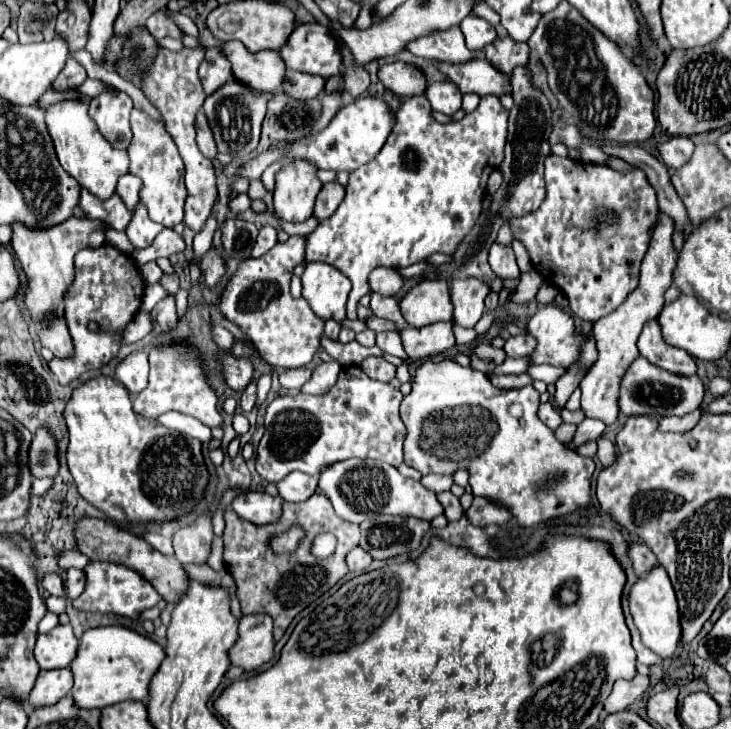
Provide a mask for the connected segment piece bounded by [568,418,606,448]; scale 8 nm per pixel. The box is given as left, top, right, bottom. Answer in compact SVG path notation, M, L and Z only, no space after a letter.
M584 418L580 424L578 424L578 430L576 430L576 436L574 436L574 442L568 444L568 448L576 448L578 444L584 444L588 440L596 440L602 432L604 432L606 424L602 420L592 420L592 418Z

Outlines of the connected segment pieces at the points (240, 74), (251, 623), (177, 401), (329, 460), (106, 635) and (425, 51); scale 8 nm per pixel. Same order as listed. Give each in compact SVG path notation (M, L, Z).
M228 42L222 46L224 56L232 64L236 80L248 84L252 90L276 92L282 86L286 66L278 52L248 52L240 42Z
M266 614L242 616L238 626L238 640L228 650L230 664L242 670L258 670L274 656L272 618Z
M168 346L168 348L150 348L150 378L148 388L134 400L134 412L144 418L158 418L168 410L176 410L188 416L198 418L206 426L220 426L222 414L216 410L218 398L214 390L204 380L204 370L196 354L188 346Z
M344 366L338 374L336 384L320 396L312 394L296 394L274 398L264 416L264 436L258 444L258 474L266 482L280 482L286 474L300 470L310 476L318 476L318 470L326 468L328 464L336 464L348 458L372 458L382 460L392 466L402 464L402 444L406 436L406 428L398 416L398 406L402 402L400 390L392 388L390 384L372 380L362 372L360 366Z
M122 626L90 628L82 634L78 656L72 662L72 698L78 708L106 708L124 700L148 700L148 684L164 658L164 650L154 640Z
M458 26L450 28L446 32L436 32L436 34L418 38L418 40L410 42L406 48L412 54L416 54L420 58L426 58L434 64L438 64L438 62L464 64L464 62L470 62L470 60L478 58L478 54L480 54L480 52L472 52L472 50L466 48L462 30Z

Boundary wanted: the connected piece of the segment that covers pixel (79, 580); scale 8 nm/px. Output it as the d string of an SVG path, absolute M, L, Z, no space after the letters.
M68 568L68 582L66 582L66 592L68 592L68 598L70 598L70 600L78 598L78 596L84 592L84 586L86 586L86 580L84 580L84 570L78 570L78 568Z

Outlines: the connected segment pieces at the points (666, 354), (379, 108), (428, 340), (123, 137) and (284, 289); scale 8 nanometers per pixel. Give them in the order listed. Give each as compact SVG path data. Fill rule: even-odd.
M650 320L648 324L644 324L644 330L638 338L638 350L640 350L640 356L644 356L650 364L658 368L664 368L668 372L682 374L682 376L696 374L694 358L688 356L688 352L666 344L664 338L660 336L660 324L656 324L656 320Z
M372 96L356 98L354 102L342 106L336 112L336 116L332 118L332 122L322 132L296 142L290 148L288 156L306 158L324 170L352 172L358 166L370 162L380 152L380 148L384 146L384 140L388 138L388 132L392 132L392 116L394 116L394 112L384 100L372 98Z
M452 320L428 324L424 328L408 326L404 332L400 332L408 358L424 360L434 354L442 354L442 352L450 350L456 344L452 326L454 326Z
M110 92L100 94L90 100L90 118L96 122L100 134L112 144L116 150L126 150L132 138L128 116L132 110L132 100L128 94Z
M290 236L286 244L276 244L266 256L258 258L258 260L244 260L236 274L230 278L230 282L226 284L218 308L220 312L234 324L240 326L240 330L244 334L248 334L248 338L252 340L254 348L260 352L260 356L264 356L264 360L272 366L278 368L302 368L308 366L310 360L314 358L316 350L320 348L320 338L324 334L324 322L320 320L310 308L304 298L293 298L290 294L290 278L292 278L292 270L304 262L304 236Z

